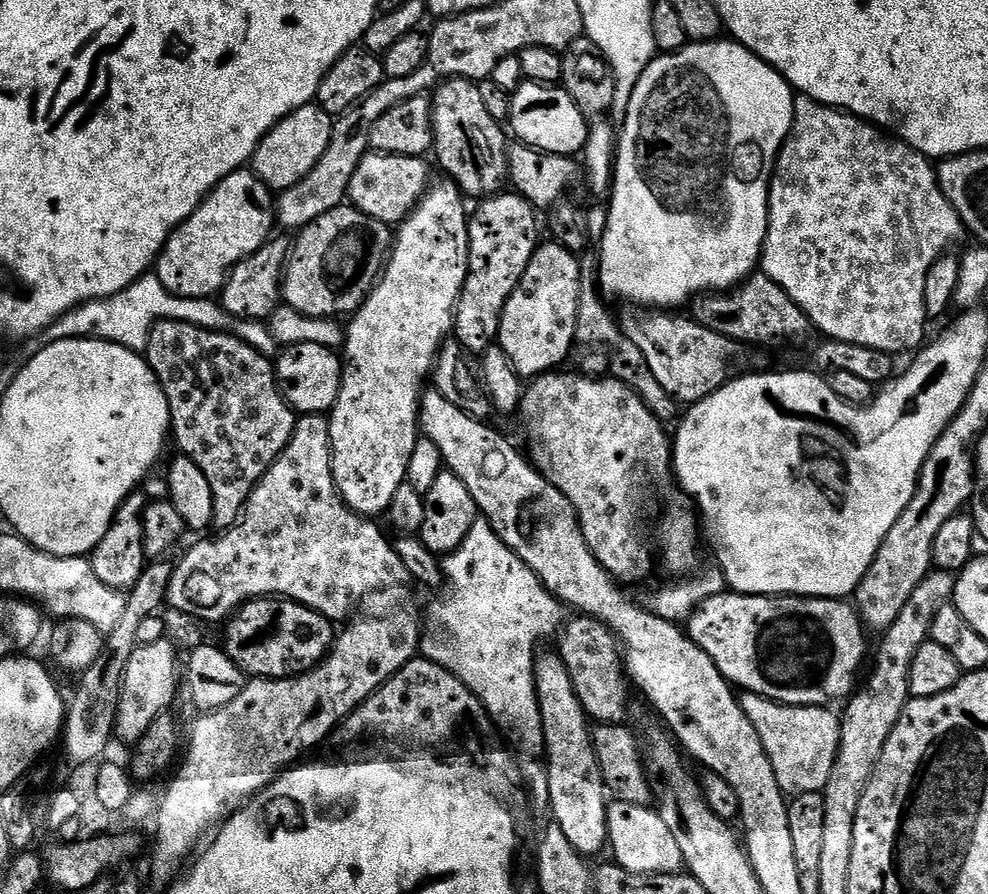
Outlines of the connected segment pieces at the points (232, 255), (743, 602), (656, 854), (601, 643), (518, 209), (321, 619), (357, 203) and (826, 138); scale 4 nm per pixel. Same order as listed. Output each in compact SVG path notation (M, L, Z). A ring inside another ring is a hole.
M251 170L232 172L225 180L218 182L201 200L200 205L172 232L156 258L154 275L159 278L166 290L170 290L176 296L195 300L215 297L224 287L232 267L268 243L273 235L272 228L274 229L273 193L256 177L255 172Z
M725 590L720 593L720 595L715 596L714 598L710 598L706 602L702 602L700 605L696 607L695 612L693 612L692 617L686 623L686 633L690 639L693 640L694 643L705 654L712 659L714 662L714 666L718 666L718 670L724 675L725 680L728 681L729 684L735 686L737 689L743 690L745 693L751 694L753 696L762 696L765 700L774 700L778 704L790 704L794 708L815 708L817 706L828 706L831 705L831 700L836 700L840 695L844 692L844 684L848 684L852 679L856 676L856 671L860 668L860 663L864 660L864 651L868 648L868 640L864 637L864 632L866 633L866 625L863 620L860 618L859 612L856 611L855 607L851 603L845 602L840 598L809 598L806 596L744 596L741 592L733 592L731 590Z
M621 800L609 803L608 844L615 863L635 876L675 876L684 868L682 850L678 850L674 834L652 806L634 806Z
M595 618L569 619L559 637L558 655L564 660L566 670L574 682L574 690L584 707L584 715L601 725L625 723L624 715L628 712L628 688L630 681L625 675L622 652L618 640L608 627Z
M501 190L479 201L468 221L468 277L454 313L454 336L470 354L482 354L497 343L508 296L514 294L538 247L537 209L515 190Z
M261 598L241 604L223 628L224 653L243 670L245 677L262 680L286 680L309 672L323 662L334 639L334 624L327 616L283 598Z
M369 151L358 162L348 186L347 199L351 207L366 213L370 218L389 226L399 225L409 212L420 203L430 187L427 159L418 156L386 156Z
M797 95L794 103L796 116L792 119L792 128L780 147L776 166L772 170L772 182L768 186L768 233L764 239L764 251L760 253L763 275L782 286L782 290L786 290L786 294L790 294L790 298L798 302L805 316L812 321L813 329L820 331L821 328L825 337L854 342L858 346L882 350L889 354L908 351L911 353L925 343L924 323L929 323L930 320L924 305L926 274L936 265L936 261L945 255L944 247L951 240L958 239L960 232L962 233L958 214L942 194L940 184L936 181L936 168L929 157L914 151L909 144L905 144L885 129L853 116L850 112L828 108L816 100L811 100L809 96Z

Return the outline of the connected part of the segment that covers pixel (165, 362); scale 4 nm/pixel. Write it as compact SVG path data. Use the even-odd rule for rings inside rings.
M159 320L152 327L146 359L168 399L174 444L176 440L184 451L181 453L206 474L212 495L212 524L227 530L240 517L256 484L282 454L296 429L297 413L288 405L276 383L273 361L230 334L211 332L177 320Z

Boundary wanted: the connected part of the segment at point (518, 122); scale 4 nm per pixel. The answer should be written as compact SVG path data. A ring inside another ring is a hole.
M524 82L511 93L510 99L510 125L512 124L512 132L519 143L527 144L537 152L549 152L559 156L575 157L583 153L590 124L583 110L576 105L572 95L564 87Z

